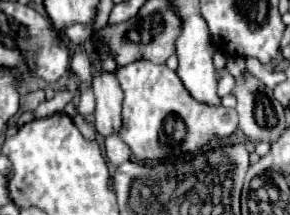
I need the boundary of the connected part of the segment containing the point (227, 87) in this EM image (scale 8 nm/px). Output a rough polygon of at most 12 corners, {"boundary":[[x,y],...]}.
{"boundary":[[227,71],[219,73],[217,95],[233,93],[235,79]]}

